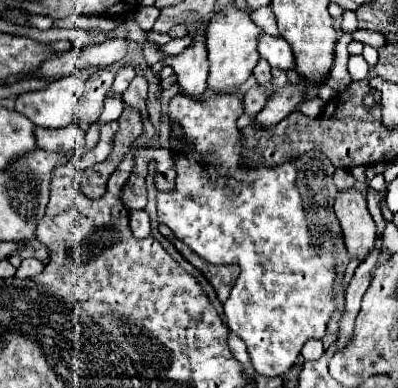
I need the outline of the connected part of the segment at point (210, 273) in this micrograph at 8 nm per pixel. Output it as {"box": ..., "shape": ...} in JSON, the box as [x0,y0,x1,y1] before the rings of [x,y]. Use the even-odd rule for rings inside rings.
{"box":[159,227,239,303],"shape":[[[159,227],[159,231],[177,247],[177,251],[179,251],[191,265],[195,265],[199,271],[203,271],[203,275],[205,275],[205,277],[211,281],[211,285],[215,287],[219,301],[225,303],[225,299],[229,297],[229,293],[231,293],[231,289],[233,289],[235,281],[237,281],[235,277],[239,275],[239,271],[229,269],[229,265],[211,265],[211,263],[207,263],[207,261],[201,259],[197,253],[189,251],[189,247],[187,247],[183,241],[179,241],[169,227]]]}

